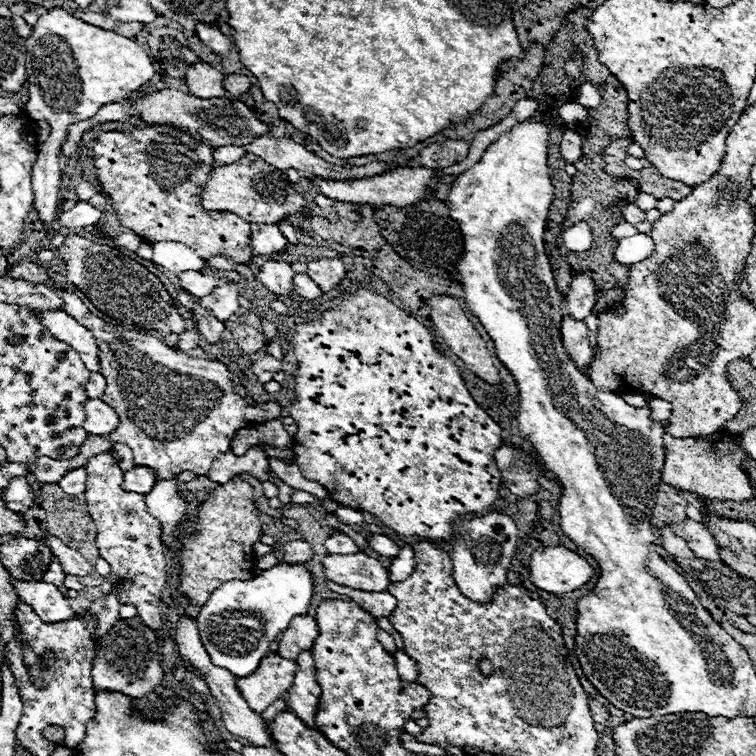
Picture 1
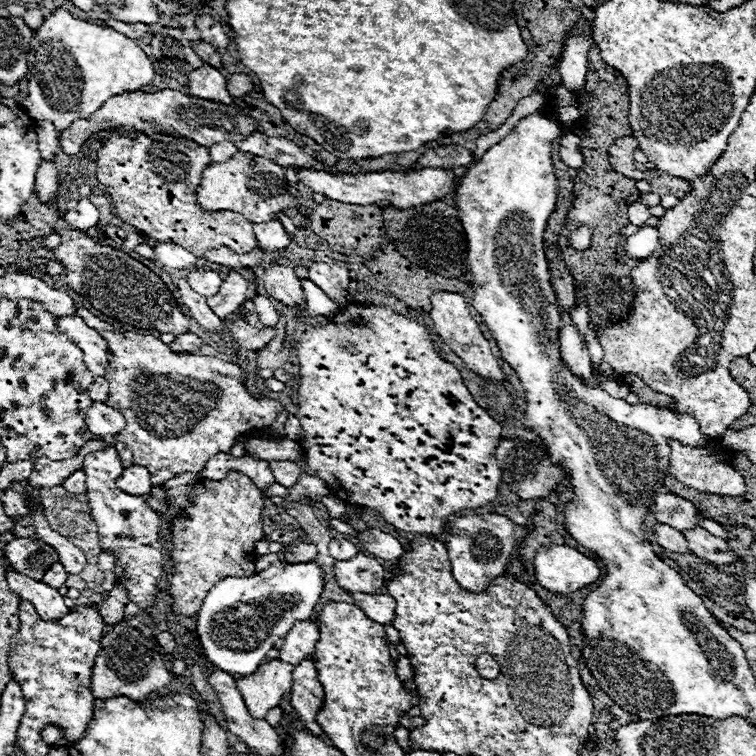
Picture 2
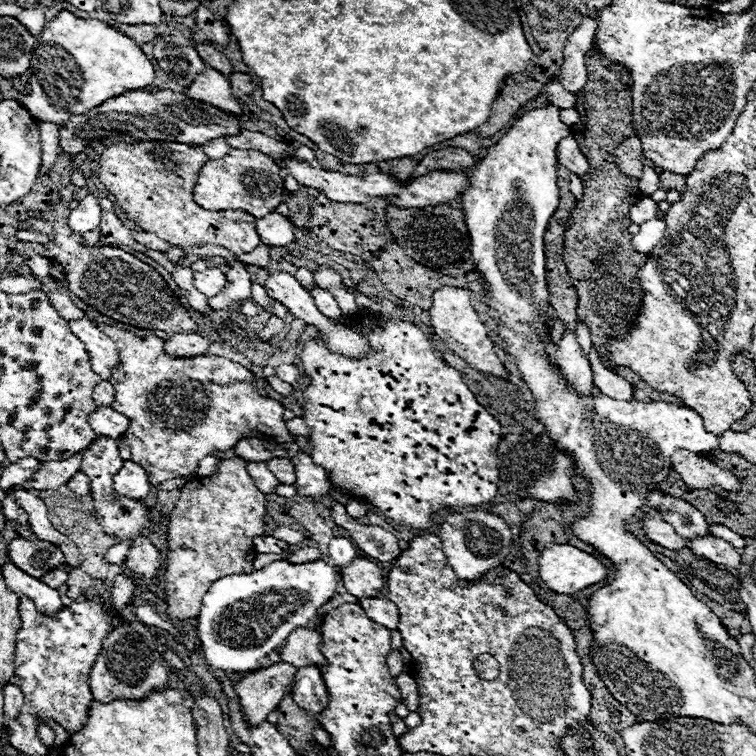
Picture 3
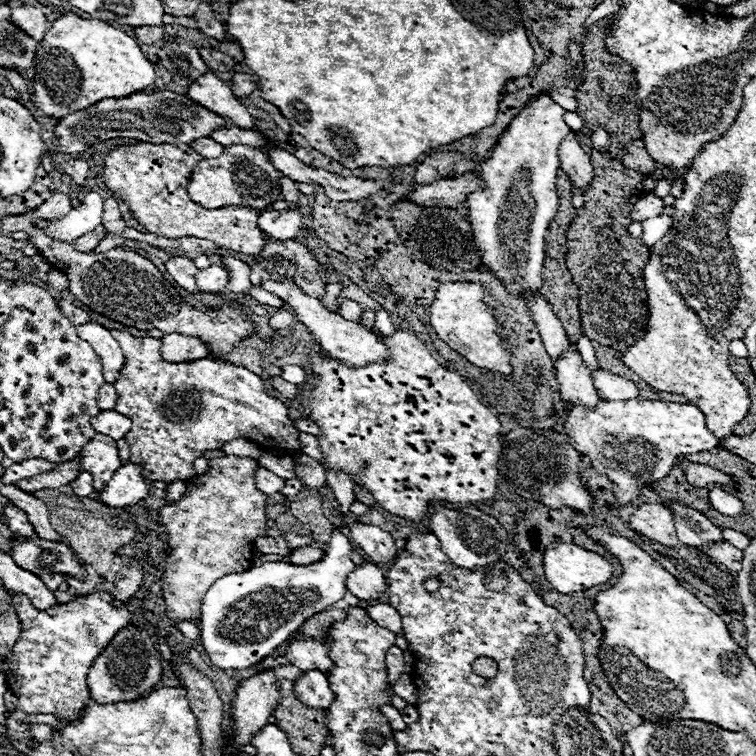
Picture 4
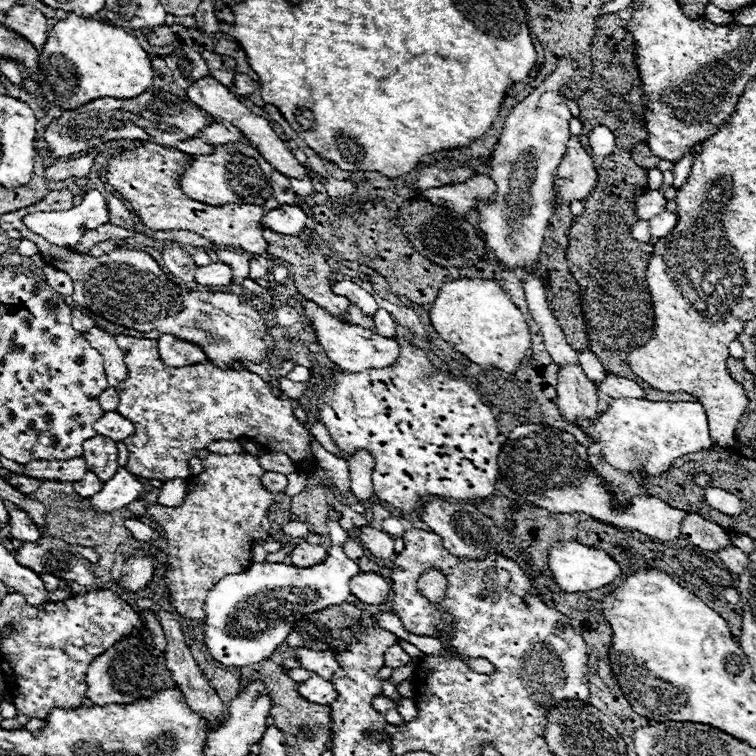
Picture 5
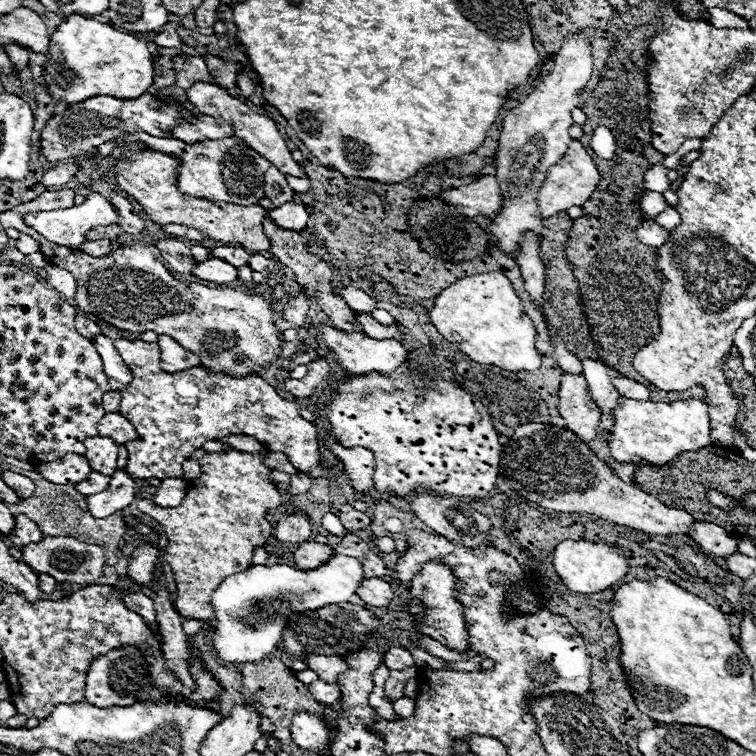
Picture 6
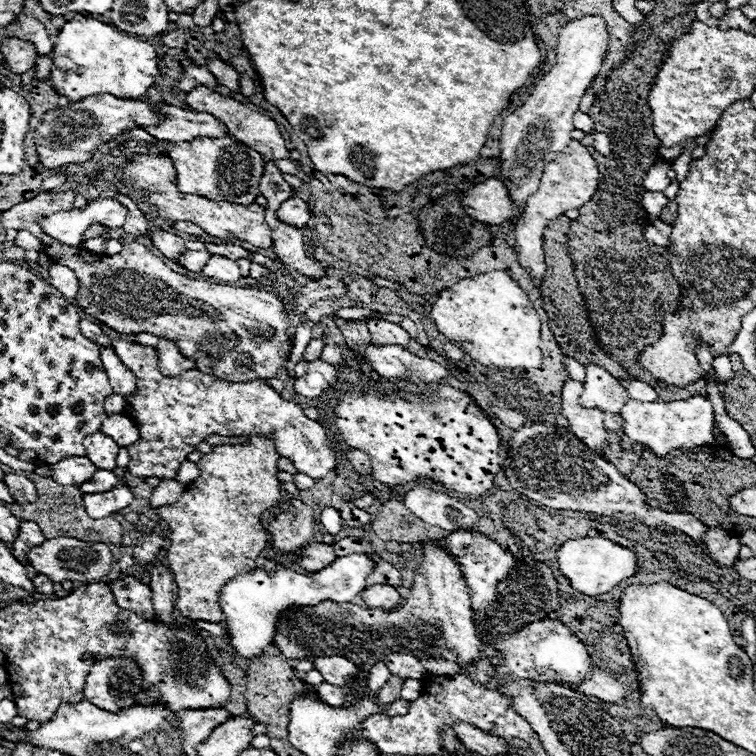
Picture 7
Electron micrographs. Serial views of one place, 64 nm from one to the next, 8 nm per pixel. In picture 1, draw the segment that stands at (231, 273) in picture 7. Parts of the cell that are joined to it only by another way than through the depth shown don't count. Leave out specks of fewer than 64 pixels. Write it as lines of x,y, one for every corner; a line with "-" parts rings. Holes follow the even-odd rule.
198,270
180,272
176,278
178,278
180,288
190,292
190,294
194,294
194,296
206,296
216,288
216,276
202,274

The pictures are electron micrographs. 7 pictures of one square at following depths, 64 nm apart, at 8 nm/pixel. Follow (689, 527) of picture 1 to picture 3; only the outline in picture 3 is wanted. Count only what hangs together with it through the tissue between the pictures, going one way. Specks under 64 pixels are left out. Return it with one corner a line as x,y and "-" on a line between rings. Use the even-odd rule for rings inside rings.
698,536
688,542
688,548
696,554
702,556
718,566
726,568
738,568
740,566
740,550
736,550
730,542
714,536

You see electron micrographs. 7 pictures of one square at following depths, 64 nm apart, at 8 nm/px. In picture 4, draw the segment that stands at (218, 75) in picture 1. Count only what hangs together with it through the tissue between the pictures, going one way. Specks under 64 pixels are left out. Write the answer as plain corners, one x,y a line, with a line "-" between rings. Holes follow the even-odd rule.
206,72
202,76
198,76
192,86
188,88
188,96
206,106
208,110
222,114
224,118
234,120
234,124
238,128
244,130
258,130
256,118
252,118
246,108
240,104
240,100
232,94
232,88
228,82
222,82
214,72

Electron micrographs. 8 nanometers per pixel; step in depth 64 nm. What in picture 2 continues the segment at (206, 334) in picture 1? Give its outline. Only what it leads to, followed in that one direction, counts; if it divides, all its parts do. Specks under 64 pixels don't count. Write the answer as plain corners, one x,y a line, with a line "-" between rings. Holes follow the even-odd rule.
186,278
178,280
178,288
182,292
182,304
190,310
192,318
208,332
218,332
222,328
222,320
208,308
206,298
202,298
200,294
196,294
194,290
190,290
190,286
186,284

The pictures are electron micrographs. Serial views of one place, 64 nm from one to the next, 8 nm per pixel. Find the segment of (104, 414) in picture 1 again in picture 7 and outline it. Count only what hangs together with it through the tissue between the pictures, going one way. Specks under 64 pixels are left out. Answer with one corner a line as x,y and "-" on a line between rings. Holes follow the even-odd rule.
110,414
104,418
100,432
114,438
114,442
118,442
118,446
128,446
134,444
140,438
140,432
136,428
136,424
124,416
124,414

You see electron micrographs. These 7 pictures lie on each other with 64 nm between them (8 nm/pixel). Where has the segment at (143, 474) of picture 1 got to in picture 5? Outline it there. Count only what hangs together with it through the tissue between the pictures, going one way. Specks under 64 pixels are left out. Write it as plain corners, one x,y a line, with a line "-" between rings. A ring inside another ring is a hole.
120,466
118,472
114,474
114,478
110,478
102,486
102,490
90,498
90,502
98,512
112,512
112,510
124,508
124,506
132,504
134,500
138,500
142,490
144,490
144,486
138,480
138,476
130,474
130,470

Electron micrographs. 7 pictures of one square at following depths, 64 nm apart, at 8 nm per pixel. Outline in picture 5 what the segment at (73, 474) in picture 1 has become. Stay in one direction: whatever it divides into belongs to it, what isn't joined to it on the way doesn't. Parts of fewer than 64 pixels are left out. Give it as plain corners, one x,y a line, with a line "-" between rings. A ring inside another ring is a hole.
86,472
82,480
74,482
74,492
80,494
80,496
84,496
84,498
94,496
100,488
102,488
102,482
100,482
92,472

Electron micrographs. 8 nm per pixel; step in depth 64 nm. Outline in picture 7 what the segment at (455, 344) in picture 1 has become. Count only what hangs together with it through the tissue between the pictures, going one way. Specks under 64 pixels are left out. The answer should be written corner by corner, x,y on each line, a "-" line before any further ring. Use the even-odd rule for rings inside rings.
486,272
472,278
462,278
454,286
440,292
438,300
432,306
430,312
434,324
438,326
438,332
442,332
448,340
458,342
460,348
476,362
484,366
498,366
498,368
538,368
542,362
540,352
540,322
538,314
534,312
526,292
518,286
516,280
512,280
506,272

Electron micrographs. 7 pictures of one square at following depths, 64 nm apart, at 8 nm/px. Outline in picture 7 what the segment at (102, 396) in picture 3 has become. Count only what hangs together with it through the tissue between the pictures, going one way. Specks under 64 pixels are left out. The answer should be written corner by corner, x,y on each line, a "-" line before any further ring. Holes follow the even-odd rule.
110,394
104,398
106,414
122,414
124,412
124,398
120,394

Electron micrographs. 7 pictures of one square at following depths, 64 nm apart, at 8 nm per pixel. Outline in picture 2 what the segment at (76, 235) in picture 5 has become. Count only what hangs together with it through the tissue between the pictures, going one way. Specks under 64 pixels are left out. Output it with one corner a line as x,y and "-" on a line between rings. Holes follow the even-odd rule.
82,198
76,208
68,210
68,212
64,214
64,220
66,220
66,224
68,224
70,228
88,230
88,228
92,228
92,226
98,224
100,212
98,212
98,208
96,208
88,198

